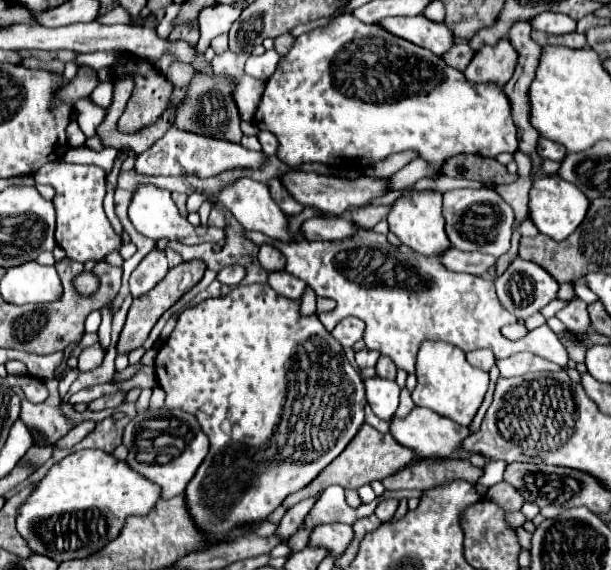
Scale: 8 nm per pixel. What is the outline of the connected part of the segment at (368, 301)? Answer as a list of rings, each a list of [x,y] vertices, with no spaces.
[[[373,229],[359,231],[347,239],[341,239],[341,241],[317,241],[317,243],[307,241],[307,239],[301,239],[295,243],[285,243],[285,241],[271,239],[271,237],[257,233],[257,231],[243,231],[243,233],[245,233],[245,239],[253,241],[255,245],[277,247],[287,259],[287,273],[307,281],[311,285],[311,289],[315,291],[315,295],[331,297],[337,301],[337,307],[329,315],[319,315],[319,321],[327,327],[327,331],[333,331],[333,327],[345,317],[359,317],[367,325],[365,345],[369,349],[377,349],[383,355],[391,357],[393,363],[399,369],[405,369],[407,373],[415,373],[415,355],[417,355],[419,345],[425,339],[451,343],[465,353],[469,353],[473,349],[491,349],[497,359],[505,359],[505,357],[519,353],[519,351],[531,351],[531,353],[535,353],[547,361],[553,361],[561,367],[565,367],[569,363],[565,347],[561,345],[557,335],[547,325],[527,333],[527,337],[523,337],[521,341],[509,341],[501,335],[499,329],[503,325],[511,323],[513,315],[509,315],[505,311],[505,307],[499,303],[499,299],[495,295],[493,281],[489,277],[483,279],[483,277],[475,277],[475,275],[461,275],[461,273],[447,271],[441,263],[433,263],[433,259],[421,259],[419,255],[413,255],[413,251],[409,251],[409,247],[405,247],[405,245],[401,245],[401,247],[389,245],[387,237],[381,233],[375,233]]]

